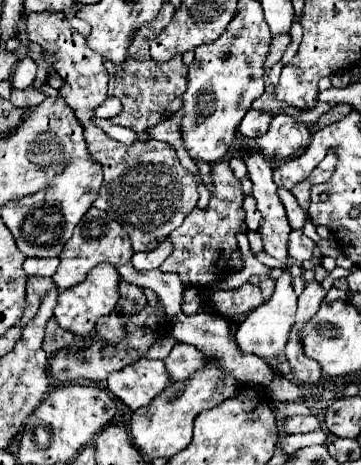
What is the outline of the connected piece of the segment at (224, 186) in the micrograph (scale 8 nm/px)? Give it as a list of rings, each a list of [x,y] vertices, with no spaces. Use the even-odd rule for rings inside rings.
[[[217,161],[213,171],[213,197],[209,201],[209,209],[193,209],[183,225],[179,229],[175,229],[167,239],[173,243],[173,253],[165,259],[165,263],[161,265],[161,271],[175,271],[183,285],[195,285],[201,291],[207,289],[211,283],[221,281],[223,277],[227,277],[231,273],[231,269],[227,267],[227,261],[231,257],[231,253],[237,249],[237,231],[245,219],[245,211],[243,211],[243,191],[241,191],[241,183],[239,179],[233,175],[231,167],[227,161]]]

